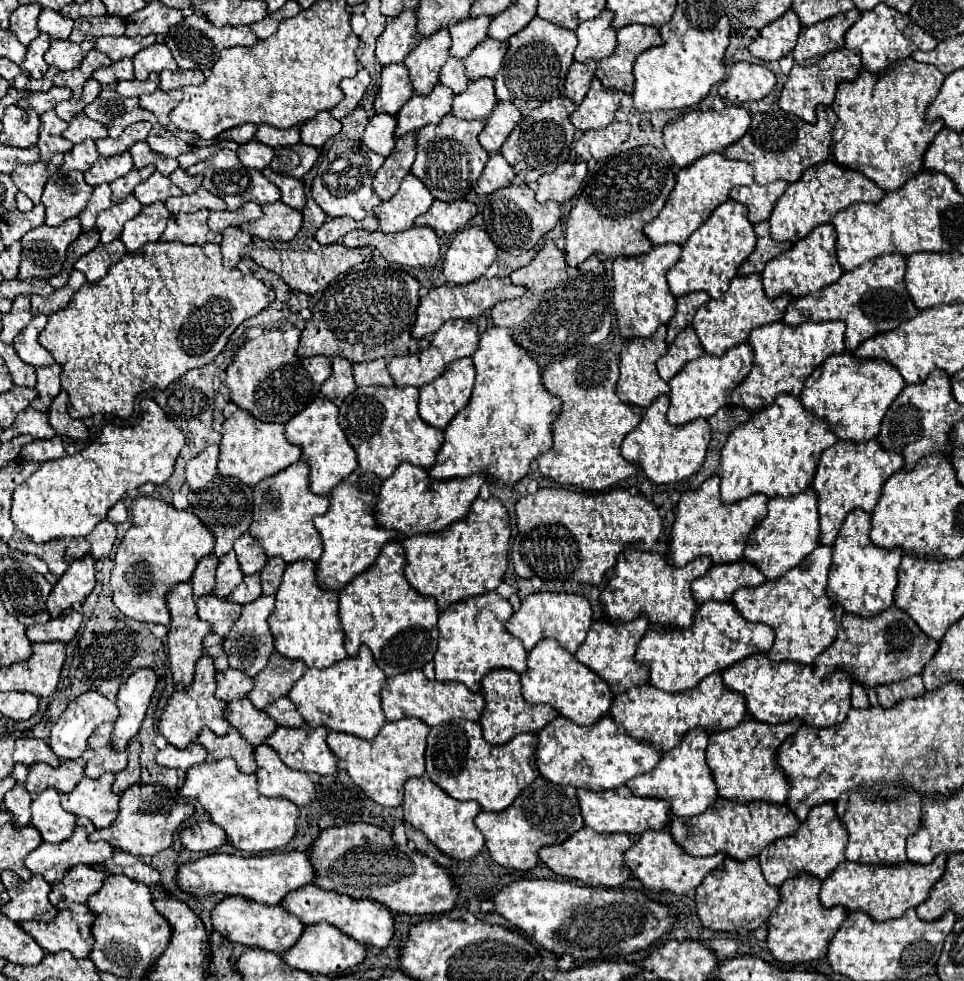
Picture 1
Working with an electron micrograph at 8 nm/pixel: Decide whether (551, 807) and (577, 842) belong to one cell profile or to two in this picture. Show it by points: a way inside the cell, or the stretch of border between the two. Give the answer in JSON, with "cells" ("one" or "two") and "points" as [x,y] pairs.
{"cells":"two","points":[[540,865],[538,851],[542,847],[563,843],[572,833],[579,831],[585,826]]}

